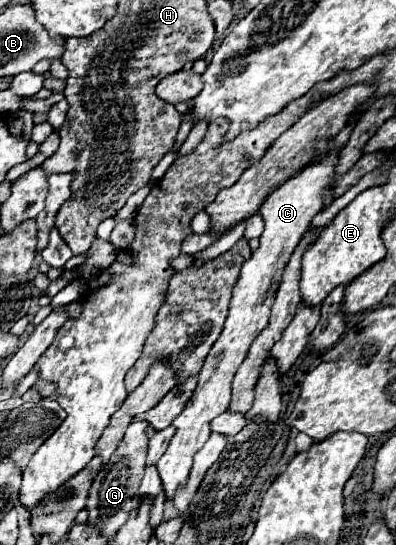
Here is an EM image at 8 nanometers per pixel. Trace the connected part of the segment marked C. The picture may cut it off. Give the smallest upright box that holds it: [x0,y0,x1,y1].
[156,148,340,500]

